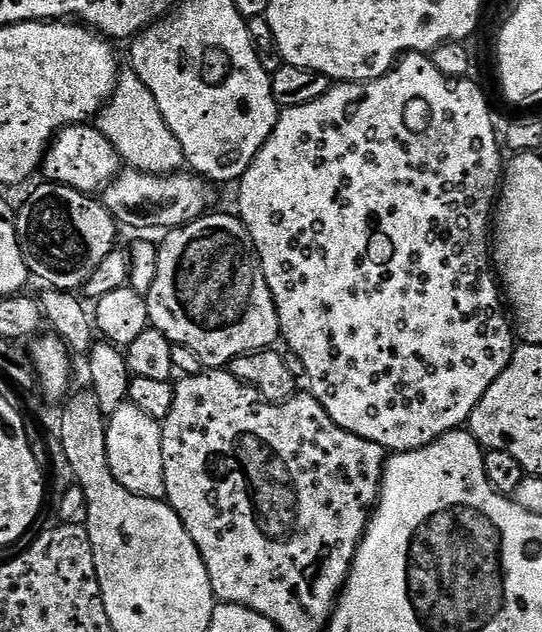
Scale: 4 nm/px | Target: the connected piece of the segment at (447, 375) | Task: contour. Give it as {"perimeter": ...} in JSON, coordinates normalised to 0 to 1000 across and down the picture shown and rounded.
{"perimeter":[[[744,85],[727,100],[725,111],[718,111],[714,117],[701,120],[694,127],[685,130],[627,130],[611,134],[609,142],[598,146],[598,152],[590,152],[568,165],[526,169],[515,179],[506,207],[498,210],[494,222],[480,234],[480,241],[461,255],[461,264],[450,271],[435,294],[435,299],[439,299],[437,343],[445,345],[446,353],[454,358],[454,366],[469,381],[469,396],[476,402],[476,415],[483,419],[491,448],[506,470],[509,494],[517,506],[518,540],[522,543],[528,540],[526,546],[531,552],[546,557],[546,563],[554,563],[554,570],[561,570],[561,582],[565,584],[561,598],[563,603],[572,603],[570,622],[577,623],[579,630],[594,641],[598,652],[605,652],[605,658],[613,658],[613,665],[620,671],[627,671],[627,677],[635,677],[672,696],[701,703],[716,715],[782,709],[790,703],[803,699],[812,690],[858,676],[867,666],[878,639],[886,639],[893,620],[900,620],[900,614],[908,614],[908,608],[923,595],[923,589],[930,589],[930,582],[937,582],[941,565],[948,562],[952,552],[952,528],[945,521],[943,505],[930,489],[930,465],[923,457],[923,448],[915,438],[908,413],[908,340],[915,332],[915,315],[926,291],[926,277],[930,274],[930,248],[926,250],[926,244],[930,245],[930,237],[923,229],[921,207],[919,212],[911,207],[911,187],[904,182],[904,168],[897,163],[897,149],[878,131],[867,128],[865,122],[843,127],[823,123],[812,114],[812,108],[804,108],[799,90],[784,85]]]}

